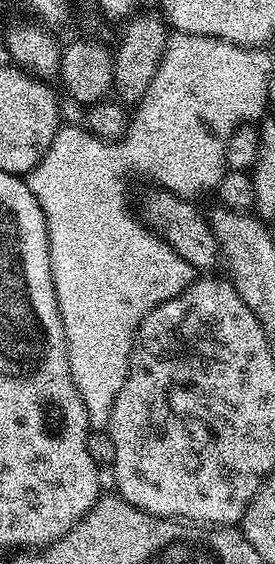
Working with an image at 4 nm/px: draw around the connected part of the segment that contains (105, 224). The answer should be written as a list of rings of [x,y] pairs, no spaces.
[[[177,32],[168,39],[151,86],[132,111],[129,128],[120,142],[104,142],[80,125],[62,125],[49,151],[27,175],[31,192],[39,200],[39,208],[43,208],[49,233],[51,272],[65,329],[71,376],[94,430],[105,430],[109,425],[115,396],[119,396],[127,380],[133,337],[147,312],[179,296],[195,280],[193,266],[142,224],[134,211],[133,214],[129,211],[129,198],[125,195],[129,178],[136,174],[157,178],[160,189],[190,200],[204,190],[212,191],[227,170],[227,140],[239,127],[254,121],[249,110],[253,108],[229,108],[229,41]]]

